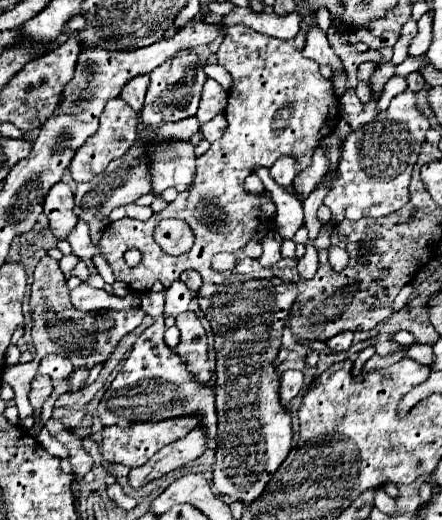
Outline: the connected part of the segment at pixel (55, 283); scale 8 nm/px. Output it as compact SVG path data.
M43 257L33 273L31 285L31 315L33 315L33 341L37 349L35 361L49 353L57 353L67 357L75 369L93 369L97 363L105 363L109 355L115 351L117 343L123 335L141 325L145 311L141 307L133 307L127 311L99 311L99 313L83 313L71 307L69 291L63 271L59 269L59 261L51 257Z

